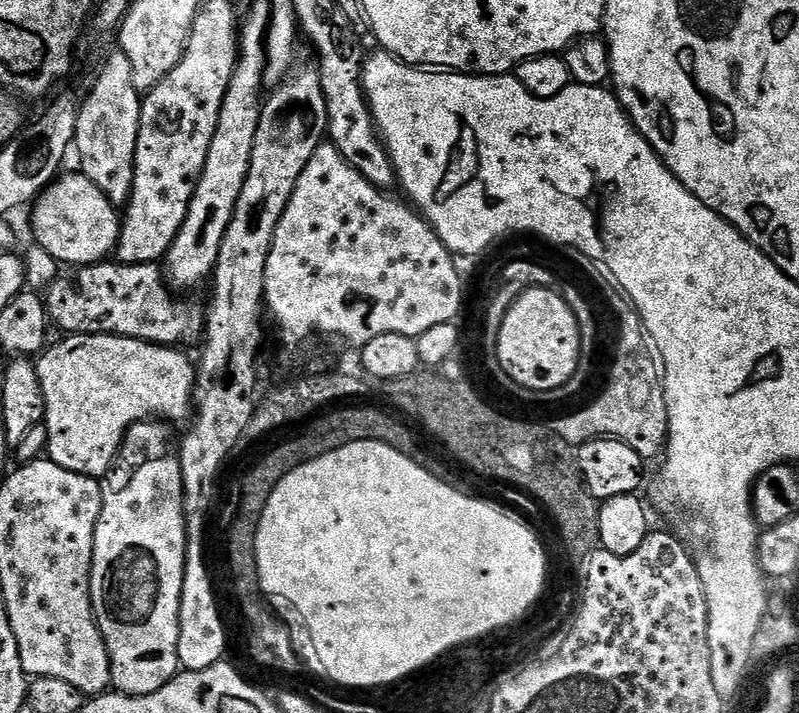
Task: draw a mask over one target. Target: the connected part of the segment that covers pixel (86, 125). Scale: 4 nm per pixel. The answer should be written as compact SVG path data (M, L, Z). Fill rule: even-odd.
M119 50L109 56L95 78L92 89L83 97L74 152L80 155L79 171L82 175L90 178L90 182L94 182L112 204L124 206L131 200L134 186L142 93L132 81L130 62Z

